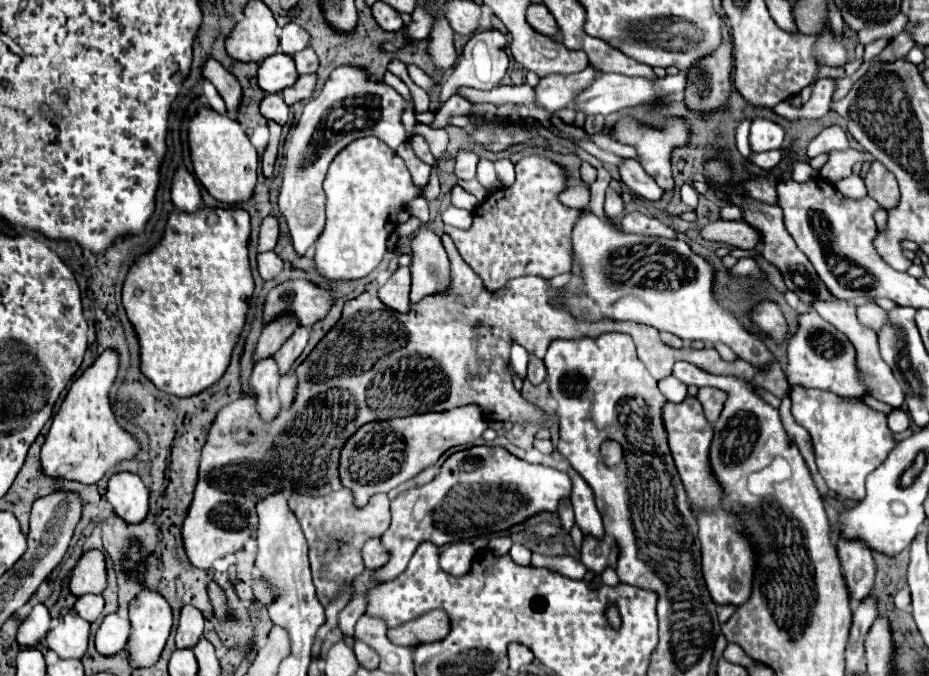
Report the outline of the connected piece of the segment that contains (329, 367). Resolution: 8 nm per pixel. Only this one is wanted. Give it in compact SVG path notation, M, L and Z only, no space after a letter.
M442 234L442 244L452 264L452 286L444 296L428 296L418 304L412 304L410 312L398 318L400 322L384 322L384 304L380 300L372 300L372 290L366 290L358 298L352 298L344 304L342 318L338 320L338 324L316 344L316 348L308 354L308 358L296 368L296 378L298 378L296 398L288 408L282 408L274 420L264 422L260 418L256 410L256 398L252 396L244 396L220 410L220 414L212 422L208 442L204 444L202 450L194 500L182 526L184 548L190 562L196 568L210 570L214 560L244 548L244 544L252 538L252 530L258 524L256 504L264 500L268 494L276 494L288 488L292 492L308 496L326 496L334 490L340 490L342 482L338 464L344 444L360 426L368 422L440 412L464 404L478 404L480 408L484 408L484 418L488 422L498 420L512 424L536 424L536 426L546 424L548 420L540 420L542 416L540 410L528 400L524 400L524 396L512 386L512 378L506 368L510 358L510 342L518 342L528 352L534 352L538 358L544 358L546 348L554 338L584 338L584 336L596 338L604 332L626 332L634 338L638 358L644 362L644 366L656 380L670 376L674 362L686 360L712 374L732 374L746 380L754 380L756 386L770 390L778 398L788 396L790 384L778 360L774 360L774 364L768 366L766 370L756 370L752 364L744 360L724 362L714 348L702 348L702 350L694 348L690 350L688 346L680 350L670 348L660 340L658 330L644 324L620 322L610 318L602 318L596 322L576 318L570 310L564 310L554 302L556 296L562 294L562 288L552 288L550 280L540 276L516 278L514 294L504 294L502 300L500 294L484 288L484 282L464 262L464 258L456 250L448 234Z

